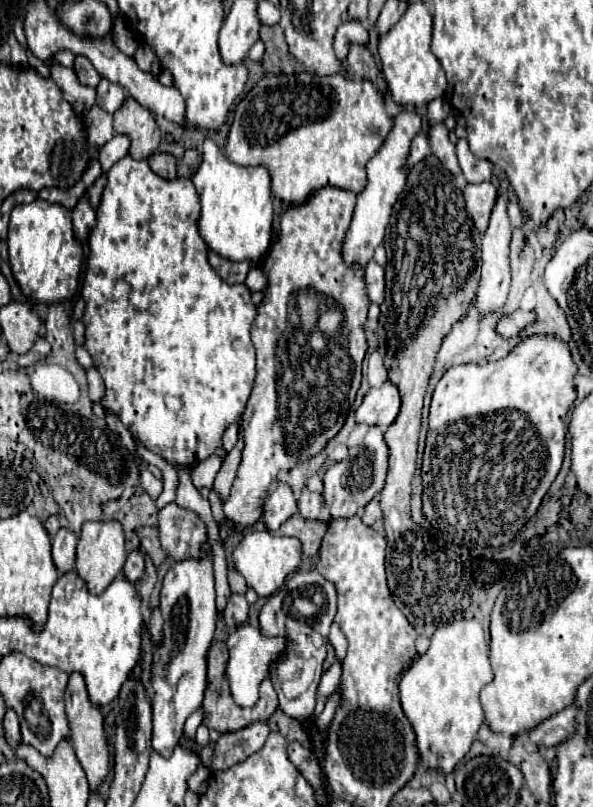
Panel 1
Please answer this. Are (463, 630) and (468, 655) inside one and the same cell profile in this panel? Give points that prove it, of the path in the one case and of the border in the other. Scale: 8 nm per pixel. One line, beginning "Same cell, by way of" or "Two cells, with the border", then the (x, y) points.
Same cell, by way of (471, 641)

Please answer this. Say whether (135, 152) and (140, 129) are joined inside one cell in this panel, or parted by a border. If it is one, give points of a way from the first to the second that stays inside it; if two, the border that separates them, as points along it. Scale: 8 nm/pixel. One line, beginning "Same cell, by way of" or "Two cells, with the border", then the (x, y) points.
Same cell, by way of (142, 144)

